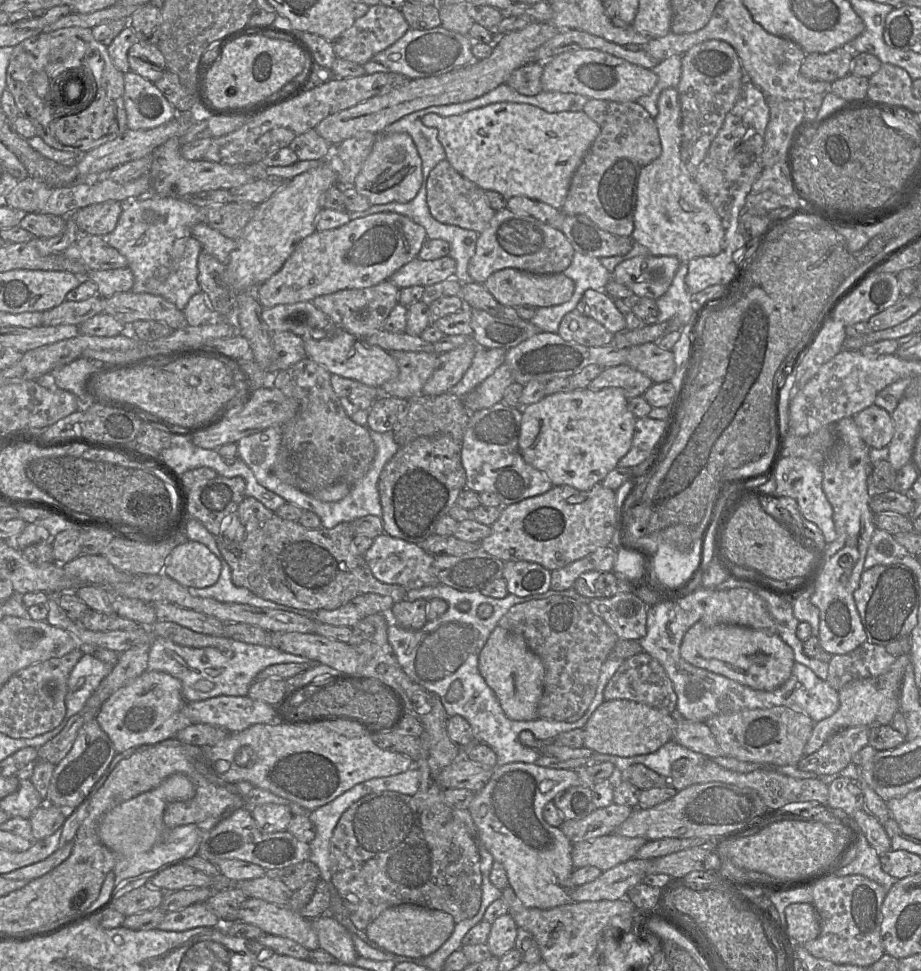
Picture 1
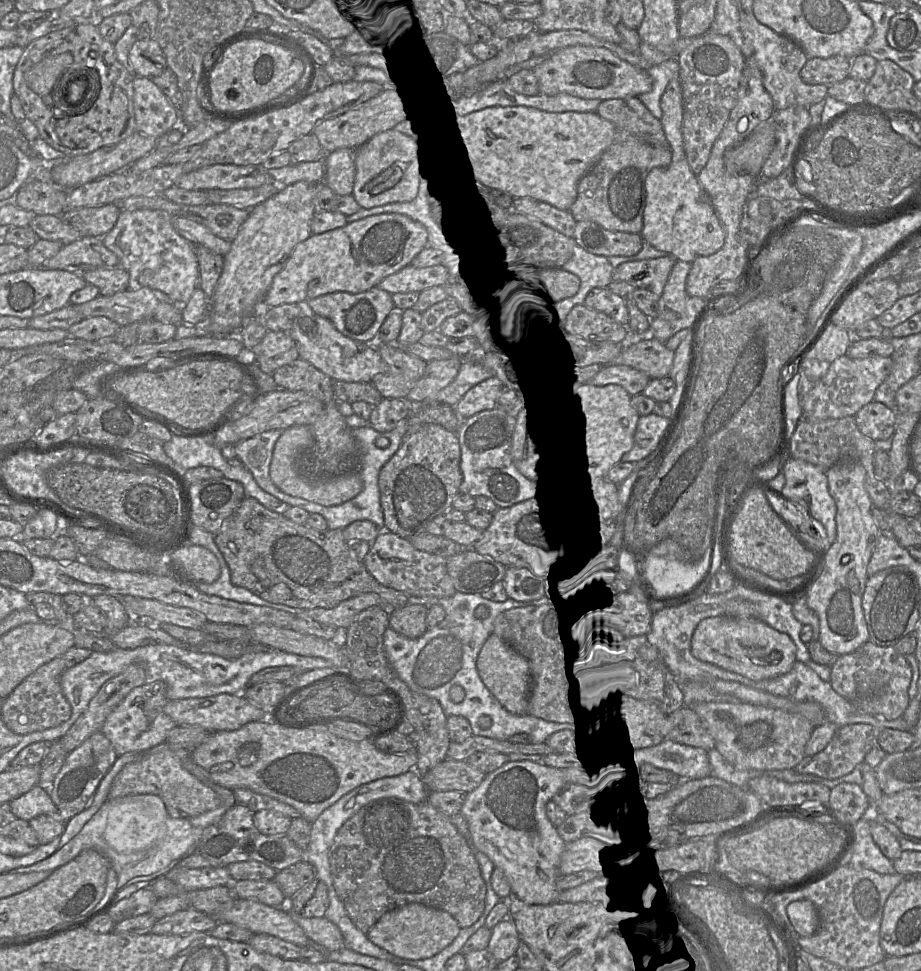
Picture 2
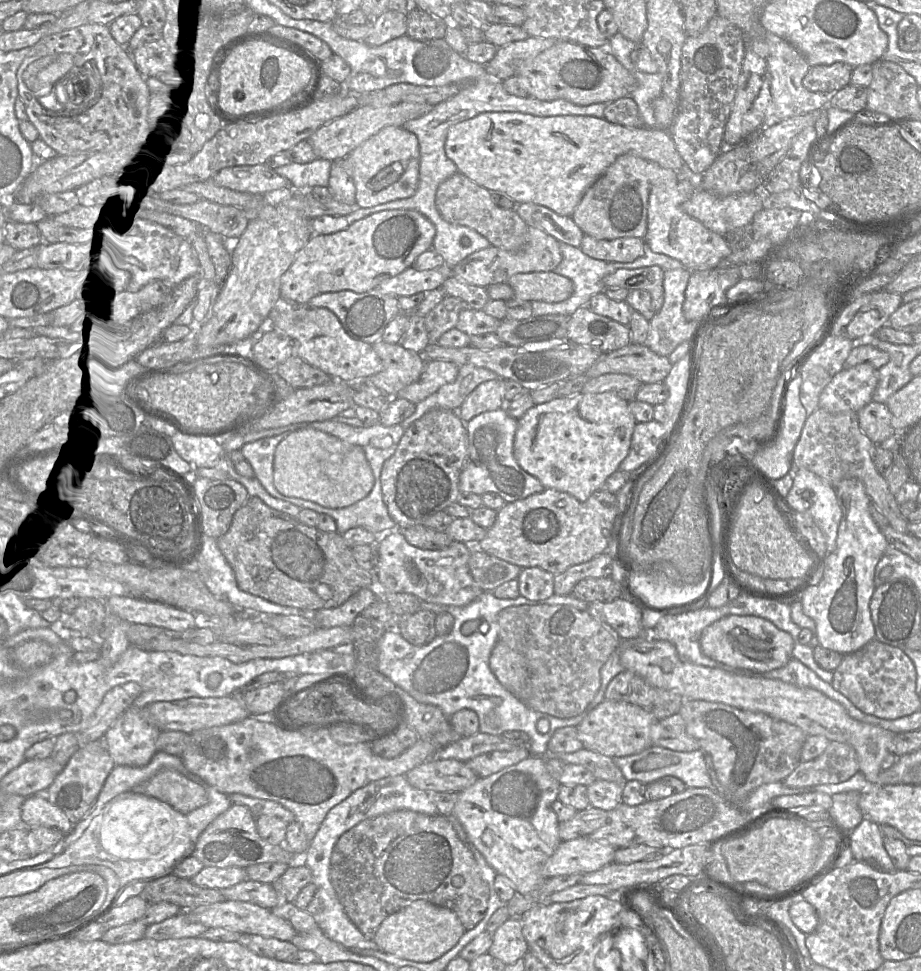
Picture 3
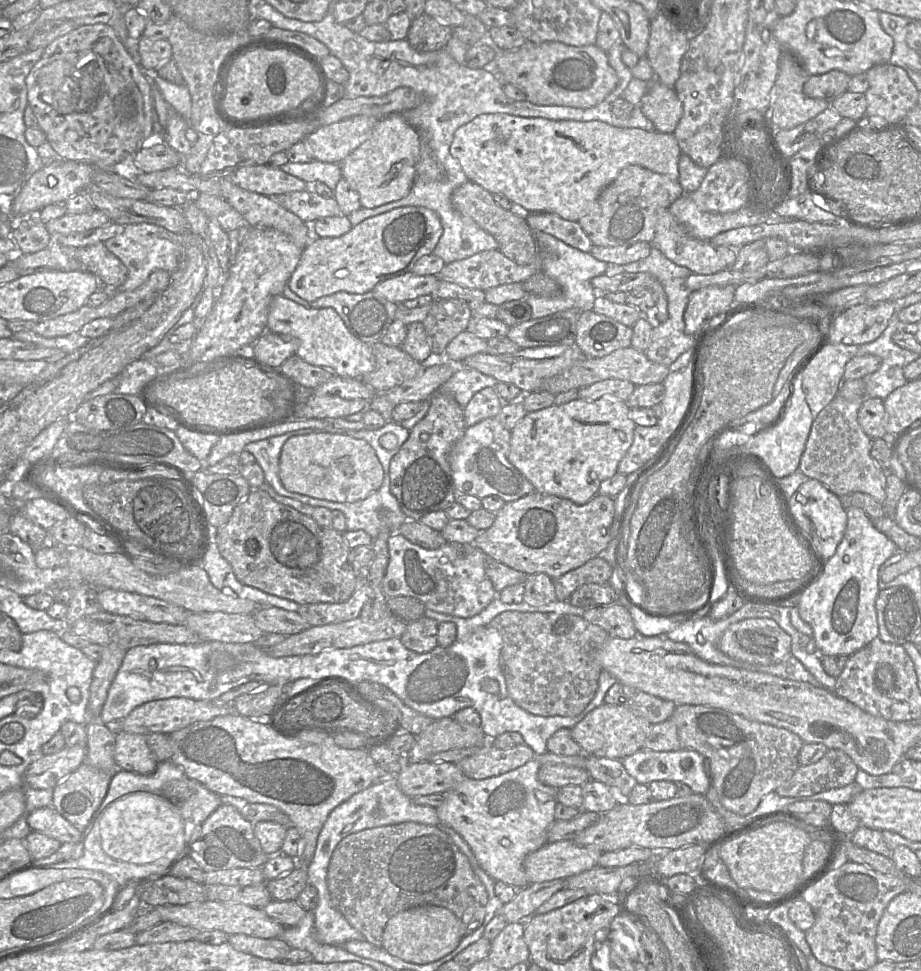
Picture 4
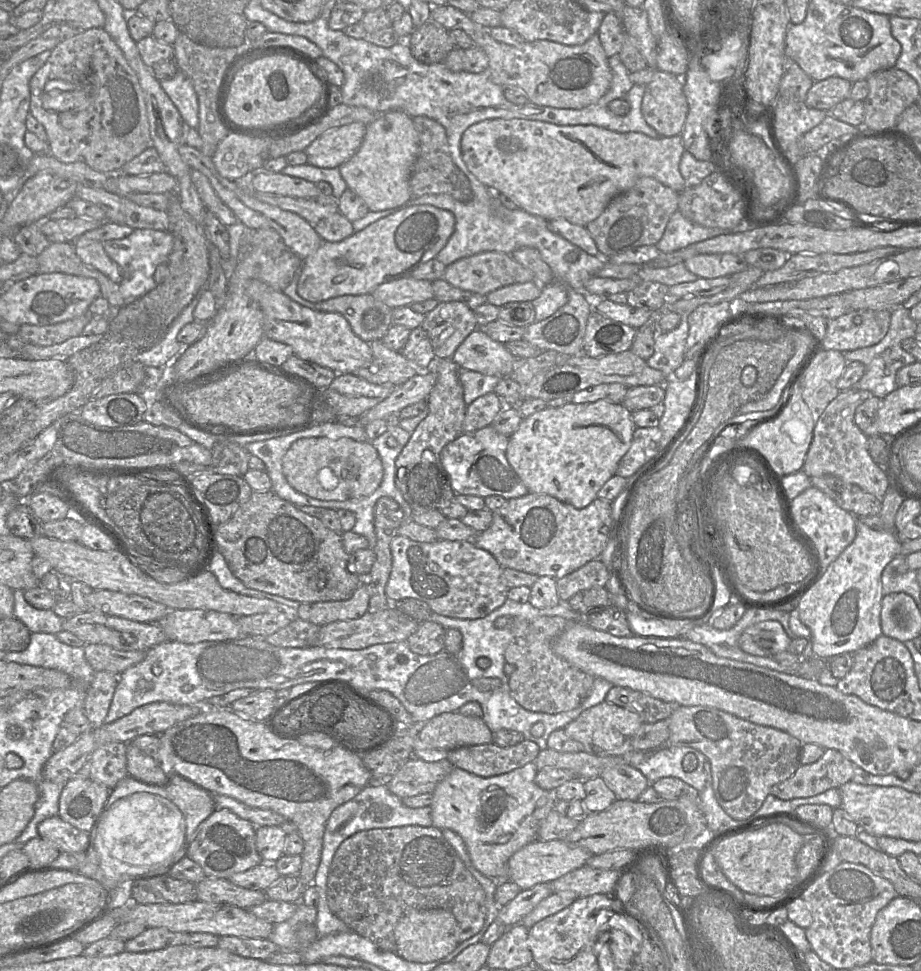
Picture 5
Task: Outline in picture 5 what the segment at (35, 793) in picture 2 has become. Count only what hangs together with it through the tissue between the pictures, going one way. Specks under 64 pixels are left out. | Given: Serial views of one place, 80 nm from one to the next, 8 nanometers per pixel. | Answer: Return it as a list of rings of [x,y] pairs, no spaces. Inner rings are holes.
[[[59,815],[46,818],[38,825],[39,836],[53,842],[61,852],[82,853],[90,845],[90,834],[64,821]]]

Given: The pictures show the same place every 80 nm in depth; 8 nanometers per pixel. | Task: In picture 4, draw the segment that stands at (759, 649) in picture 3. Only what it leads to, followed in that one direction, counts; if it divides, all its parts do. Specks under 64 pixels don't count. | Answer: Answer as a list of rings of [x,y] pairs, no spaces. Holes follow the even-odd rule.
[[[748,618],[731,624],[722,634],[718,649],[727,656],[751,664],[772,665],[791,654],[792,640],[779,624],[770,618]]]

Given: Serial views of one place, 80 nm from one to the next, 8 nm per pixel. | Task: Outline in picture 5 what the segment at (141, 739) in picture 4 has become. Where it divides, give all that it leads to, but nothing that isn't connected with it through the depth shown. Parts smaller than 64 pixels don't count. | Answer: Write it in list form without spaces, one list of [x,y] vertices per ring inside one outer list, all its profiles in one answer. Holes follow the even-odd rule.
[[[132,743],[127,744],[127,771],[135,779],[154,785],[167,784],[171,774]]]

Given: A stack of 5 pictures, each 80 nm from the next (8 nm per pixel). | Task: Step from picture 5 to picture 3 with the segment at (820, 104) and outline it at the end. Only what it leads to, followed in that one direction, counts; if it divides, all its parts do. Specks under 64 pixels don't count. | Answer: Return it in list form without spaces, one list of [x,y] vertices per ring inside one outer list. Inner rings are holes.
[[[844,62],[811,66],[803,78],[803,85],[811,92],[834,94],[850,84],[853,69]]]

